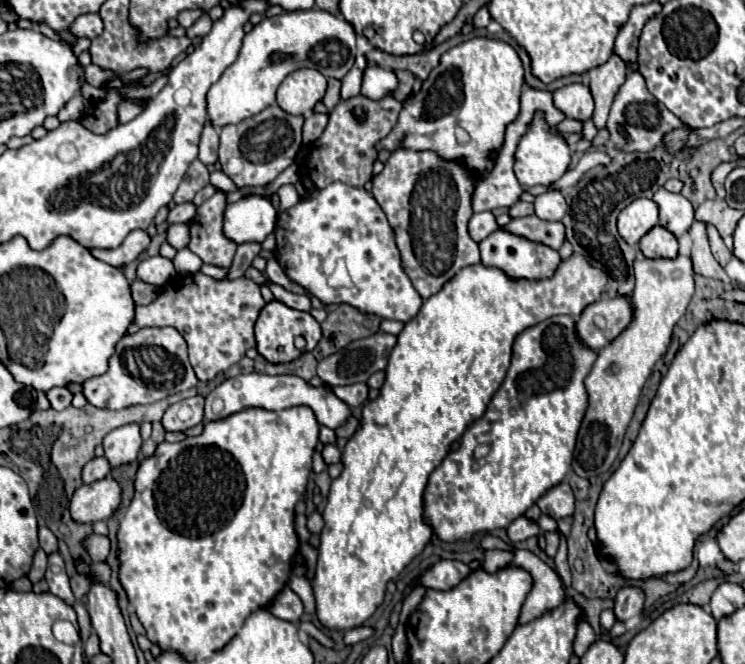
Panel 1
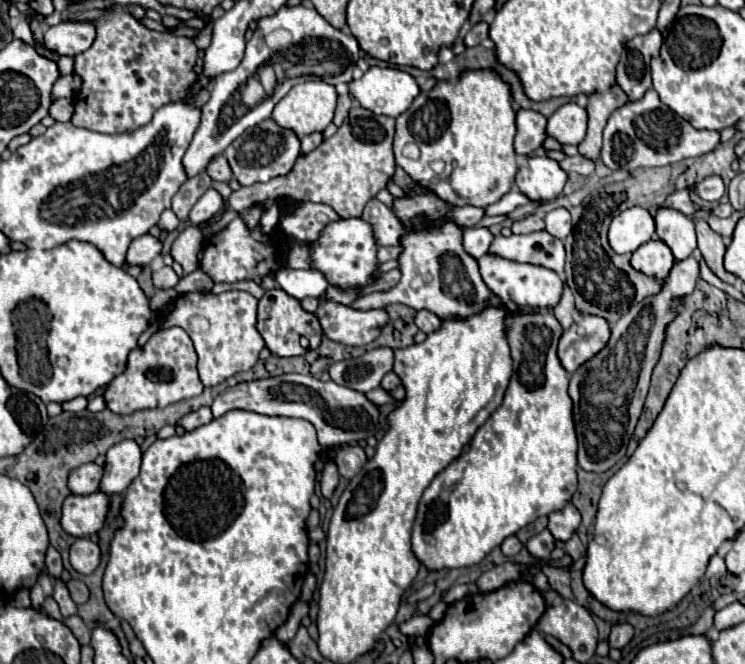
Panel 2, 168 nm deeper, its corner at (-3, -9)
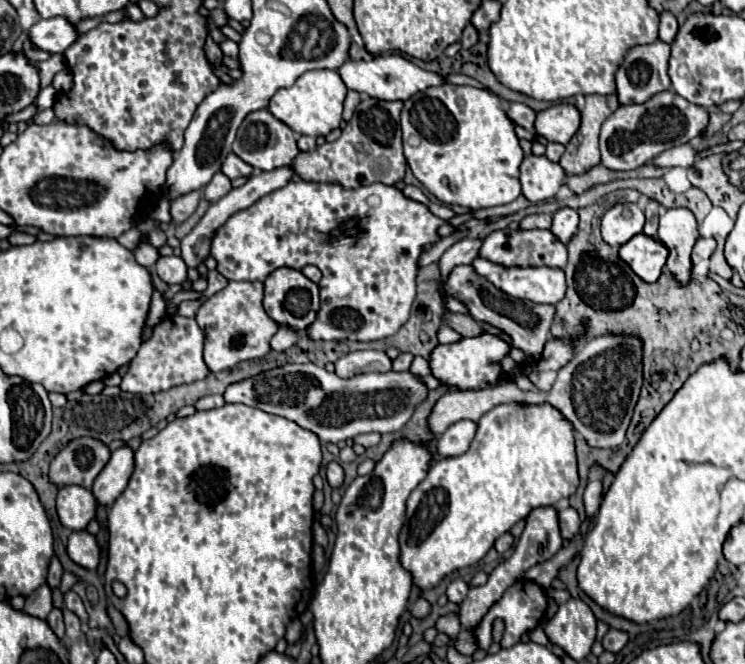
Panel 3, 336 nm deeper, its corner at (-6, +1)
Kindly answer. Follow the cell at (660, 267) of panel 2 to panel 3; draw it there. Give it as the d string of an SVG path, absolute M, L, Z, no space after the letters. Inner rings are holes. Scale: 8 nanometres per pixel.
M638 233L620 247L620 257L632 267L638 277L654 283L666 265L668 249L658 239Z

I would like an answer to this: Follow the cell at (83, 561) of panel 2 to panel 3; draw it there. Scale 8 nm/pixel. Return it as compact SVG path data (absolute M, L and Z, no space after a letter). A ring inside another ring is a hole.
M72 531L68 537L68 555L74 563L86 569L96 569L100 559L96 537L90 535L88 531Z

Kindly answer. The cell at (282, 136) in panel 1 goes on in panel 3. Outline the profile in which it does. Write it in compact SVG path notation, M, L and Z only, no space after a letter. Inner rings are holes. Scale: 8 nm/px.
M260 109L260 111L246 115L244 123L238 129L232 151L242 161L246 161L248 165L252 165L254 169L260 169L260 171L272 171L278 167L288 167L294 161L294 157L300 153L300 149L296 145L294 131L288 125L284 125L282 121L278 121L268 109Z

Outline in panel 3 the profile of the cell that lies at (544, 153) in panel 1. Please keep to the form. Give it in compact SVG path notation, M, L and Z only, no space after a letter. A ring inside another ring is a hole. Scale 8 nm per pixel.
M526 155L520 165L522 195L532 201L546 201L556 197L564 183L564 169L560 163L550 161L546 155Z

